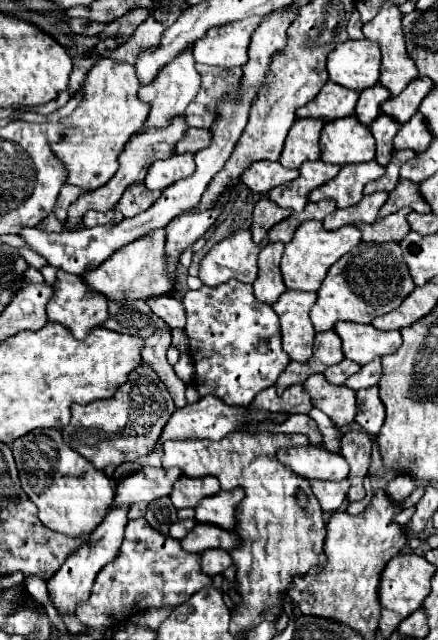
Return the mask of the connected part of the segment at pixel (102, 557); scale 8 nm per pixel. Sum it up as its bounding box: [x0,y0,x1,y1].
[47,504,129,617]

